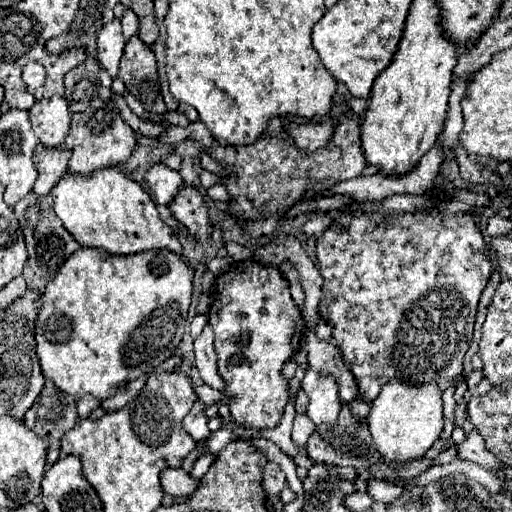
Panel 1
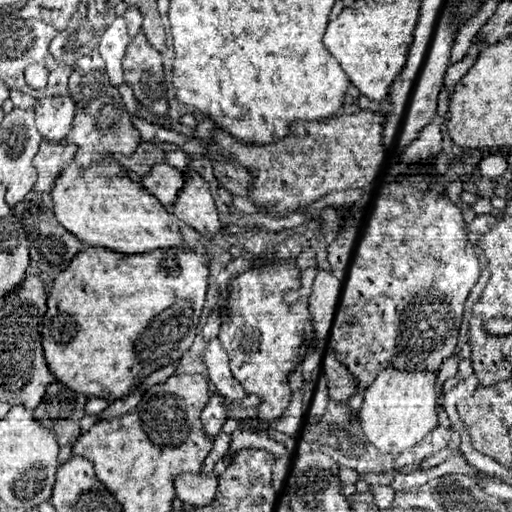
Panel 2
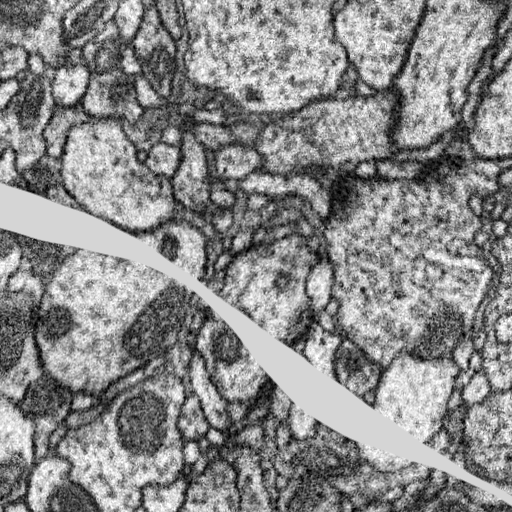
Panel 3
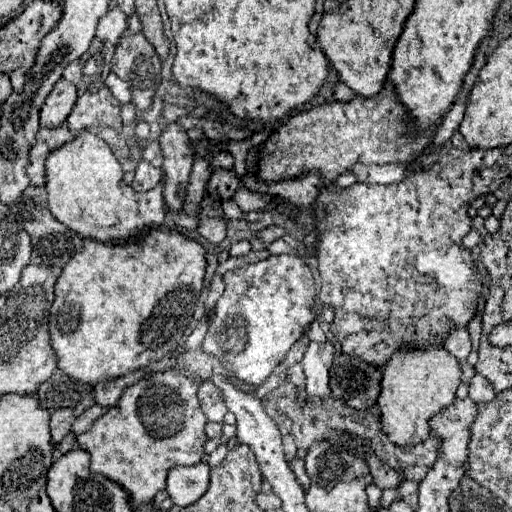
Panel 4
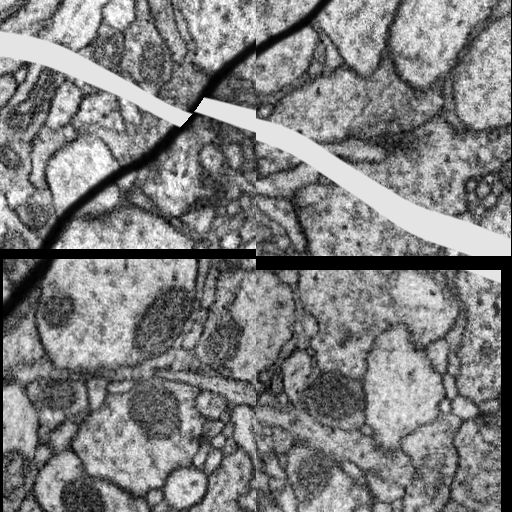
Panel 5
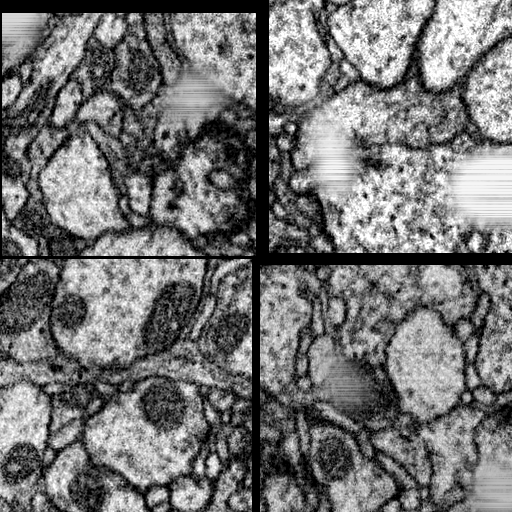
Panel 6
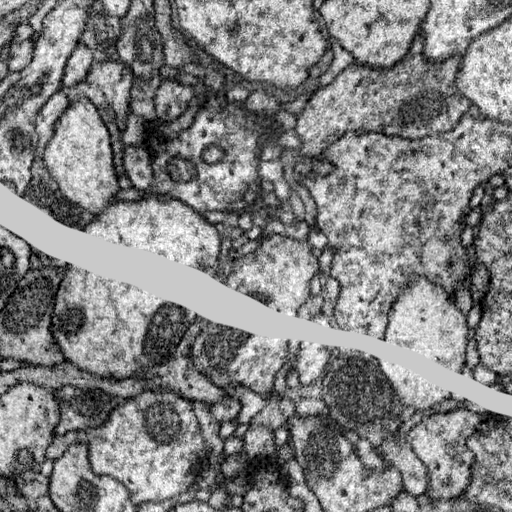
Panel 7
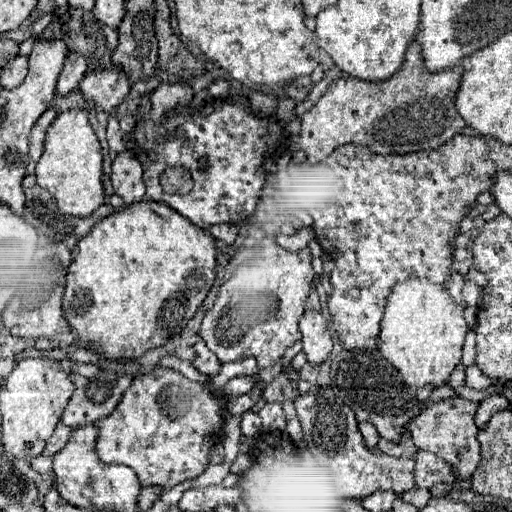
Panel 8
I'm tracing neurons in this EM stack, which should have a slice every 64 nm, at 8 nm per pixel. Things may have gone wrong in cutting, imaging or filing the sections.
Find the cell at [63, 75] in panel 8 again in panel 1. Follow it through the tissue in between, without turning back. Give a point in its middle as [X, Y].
[49, 117]

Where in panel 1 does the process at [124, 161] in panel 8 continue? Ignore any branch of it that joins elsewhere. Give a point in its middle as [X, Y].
[165, 184]

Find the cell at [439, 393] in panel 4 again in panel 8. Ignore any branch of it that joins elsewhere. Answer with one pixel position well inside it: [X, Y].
[422, 332]

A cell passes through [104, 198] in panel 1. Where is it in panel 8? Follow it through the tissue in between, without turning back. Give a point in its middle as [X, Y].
[71, 168]

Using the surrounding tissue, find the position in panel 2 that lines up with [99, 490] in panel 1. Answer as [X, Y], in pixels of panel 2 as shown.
[109, 494]

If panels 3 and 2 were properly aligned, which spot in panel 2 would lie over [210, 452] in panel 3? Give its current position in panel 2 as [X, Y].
[242, 437]

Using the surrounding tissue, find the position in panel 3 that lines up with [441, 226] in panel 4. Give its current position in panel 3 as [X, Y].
[448, 225]

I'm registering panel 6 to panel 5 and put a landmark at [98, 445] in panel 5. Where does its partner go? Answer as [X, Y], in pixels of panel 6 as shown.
[103, 443]

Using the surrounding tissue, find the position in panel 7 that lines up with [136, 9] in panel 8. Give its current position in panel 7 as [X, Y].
[141, 0]

